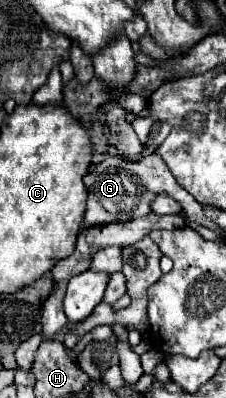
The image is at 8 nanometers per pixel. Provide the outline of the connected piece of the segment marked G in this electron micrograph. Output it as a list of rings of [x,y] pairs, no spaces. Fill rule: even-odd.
[[[157,153],[141,157],[139,161],[127,161],[127,159],[117,157],[117,155],[107,155],[107,159],[101,165],[91,167],[91,171],[85,177],[85,185],[89,189],[87,211],[85,211],[85,225],[87,227],[115,223],[115,221],[125,223],[125,221],[145,217],[151,213],[151,209],[149,209],[151,197],[155,197],[159,193],[167,193],[167,195],[175,197],[175,201],[179,201],[179,205],[183,207],[185,215],[189,215],[199,225],[205,225],[205,221],[207,221],[203,207],[181,185],[177,185],[175,177],[171,175],[165,161]],[[107,209],[115,209],[115,211],[107,211]]]

